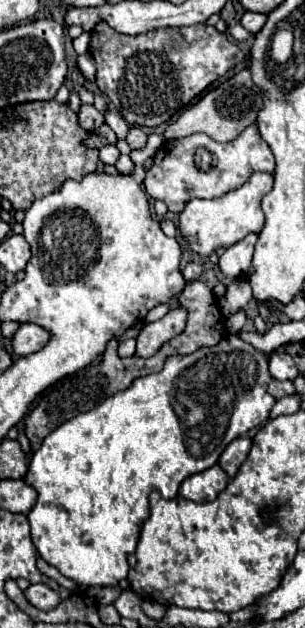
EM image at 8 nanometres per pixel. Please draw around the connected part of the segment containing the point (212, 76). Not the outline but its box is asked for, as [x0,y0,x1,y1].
[92,22,246,126]

